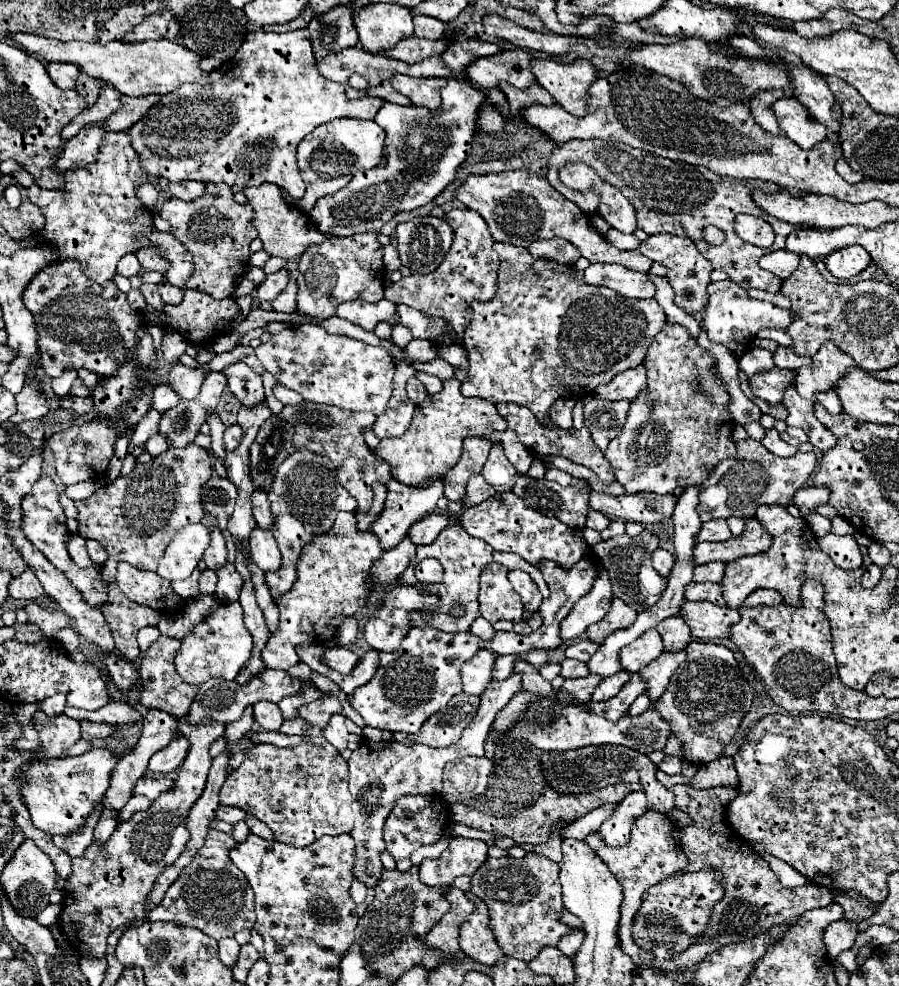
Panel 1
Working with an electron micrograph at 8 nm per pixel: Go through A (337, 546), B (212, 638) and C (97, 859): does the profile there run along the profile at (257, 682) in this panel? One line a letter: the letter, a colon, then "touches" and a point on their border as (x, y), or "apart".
A: touches (276, 669)
B: touches (216, 677)
C: touches (203, 722)

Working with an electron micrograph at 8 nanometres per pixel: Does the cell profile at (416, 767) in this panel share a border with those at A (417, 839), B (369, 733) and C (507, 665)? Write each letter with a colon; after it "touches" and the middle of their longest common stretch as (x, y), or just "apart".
A: touches (395, 805)
B: touches (377, 741)
C: touches (505, 678)

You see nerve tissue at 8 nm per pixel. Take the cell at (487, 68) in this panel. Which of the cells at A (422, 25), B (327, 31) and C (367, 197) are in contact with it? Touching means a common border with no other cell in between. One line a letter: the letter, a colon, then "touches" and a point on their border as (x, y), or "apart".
A: apart
B: apart
C: touches (477, 59)

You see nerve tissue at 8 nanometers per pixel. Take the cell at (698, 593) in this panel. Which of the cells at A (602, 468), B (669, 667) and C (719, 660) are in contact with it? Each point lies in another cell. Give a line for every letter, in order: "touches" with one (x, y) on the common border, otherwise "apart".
A: apart
B: apart
C: apart

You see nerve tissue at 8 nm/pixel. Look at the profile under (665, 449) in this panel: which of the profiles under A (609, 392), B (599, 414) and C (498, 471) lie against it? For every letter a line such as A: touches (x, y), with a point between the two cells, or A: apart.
A: touches (646, 381)
B: touches (620, 430)
C: apart

